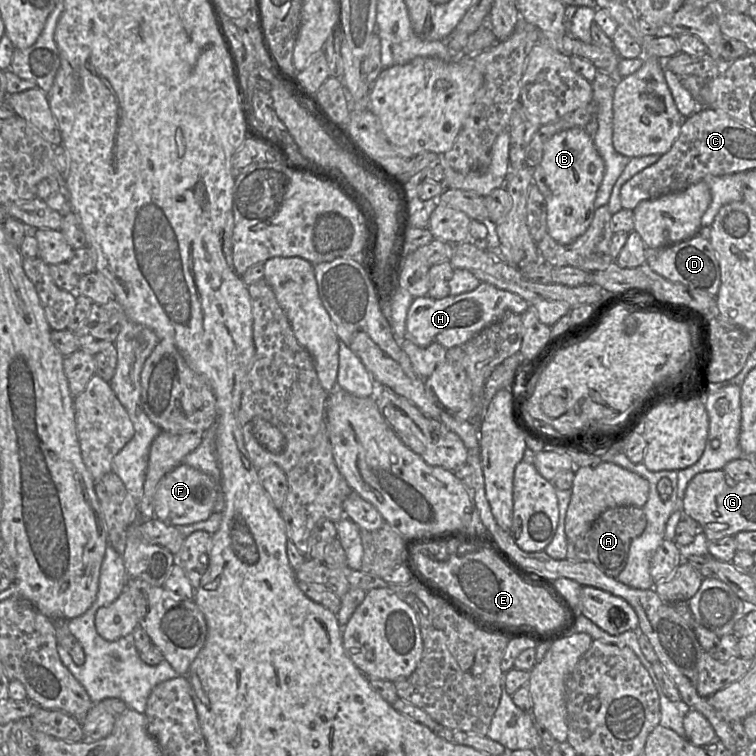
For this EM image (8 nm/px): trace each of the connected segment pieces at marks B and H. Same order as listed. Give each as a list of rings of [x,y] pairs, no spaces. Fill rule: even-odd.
[[[572,128],[553,135],[543,147],[543,158],[534,167],[535,184],[543,195],[547,208],[547,232],[561,244],[570,244],[586,232],[590,226],[596,207],[597,191],[604,177],[604,161],[598,153],[592,136],[582,128]]]
[[[481,282],[479,286],[471,292],[457,296],[449,295],[442,299],[434,299],[428,295],[416,297],[413,299],[408,310],[405,338],[419,347],[426,347],[432,343],[437,343],[448,350],[468,342],[501,317],[509,314],[522,314],[530,306],[530,303],[519,295],[498,289],[486,282]]]

